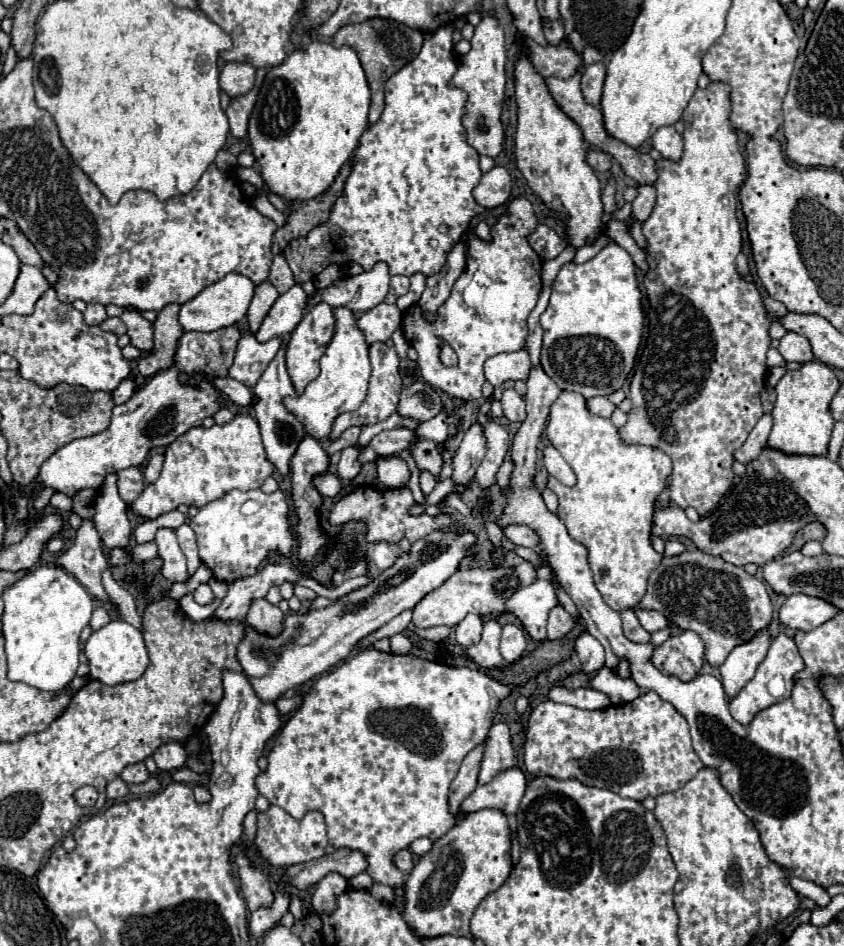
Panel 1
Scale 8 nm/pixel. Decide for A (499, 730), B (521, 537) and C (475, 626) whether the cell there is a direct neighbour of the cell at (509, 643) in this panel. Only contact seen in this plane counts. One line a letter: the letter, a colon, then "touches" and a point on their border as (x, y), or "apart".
A: apart
B: apart
C: apart

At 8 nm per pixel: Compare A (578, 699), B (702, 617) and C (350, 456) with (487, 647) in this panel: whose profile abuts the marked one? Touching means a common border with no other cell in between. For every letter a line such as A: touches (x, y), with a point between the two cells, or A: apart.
A: apart
B: apart
C: apart

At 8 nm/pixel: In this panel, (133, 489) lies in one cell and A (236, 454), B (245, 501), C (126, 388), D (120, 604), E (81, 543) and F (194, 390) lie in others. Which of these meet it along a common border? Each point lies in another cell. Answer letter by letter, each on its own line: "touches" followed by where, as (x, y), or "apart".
A: touches (138, 495)
B: apart
C: apart
D: apart
E: apart
F: touches (129, 467)

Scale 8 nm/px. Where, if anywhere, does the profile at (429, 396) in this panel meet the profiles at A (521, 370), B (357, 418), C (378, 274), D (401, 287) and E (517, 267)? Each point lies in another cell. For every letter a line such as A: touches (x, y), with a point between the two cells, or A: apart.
A: apart
B: touches (398, 399)
C: apart
D: apart
E: touches (429, 384)

